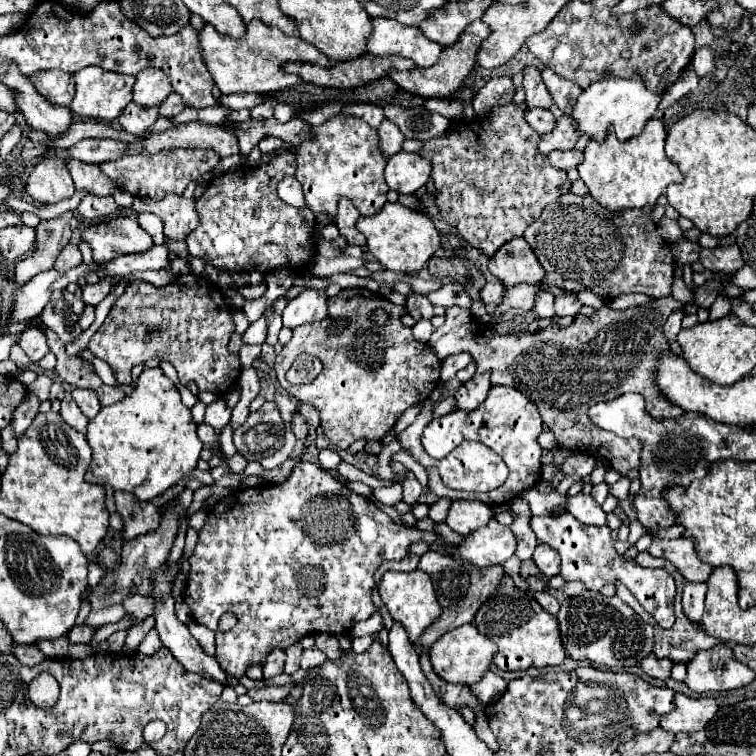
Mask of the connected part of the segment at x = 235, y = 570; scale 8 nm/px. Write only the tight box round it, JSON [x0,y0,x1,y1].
[186,460,436,678]

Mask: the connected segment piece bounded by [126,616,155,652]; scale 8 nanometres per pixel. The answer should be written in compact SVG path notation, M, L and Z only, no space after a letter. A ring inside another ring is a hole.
M151 616L148 618L148 620L142 622L142 624L134 626L132 630L128 630L128 638L126 638L126 650L128 650L128 652L136 652L136 650L138 650L138 646L140 646L140 642L146 638L146 635L154 627L154 625L154 617Z

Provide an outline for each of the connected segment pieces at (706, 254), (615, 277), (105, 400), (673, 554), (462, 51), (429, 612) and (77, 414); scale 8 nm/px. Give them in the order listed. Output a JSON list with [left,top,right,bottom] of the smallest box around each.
[[700,246,744,276],[524,192,674,298],[96,384,124,406],[648,536,714,582],[388,20,490,98],[378,570,442,642],[60,392,88,434]]

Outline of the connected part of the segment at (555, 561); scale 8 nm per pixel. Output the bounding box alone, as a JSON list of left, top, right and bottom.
[532,544,560,578]

